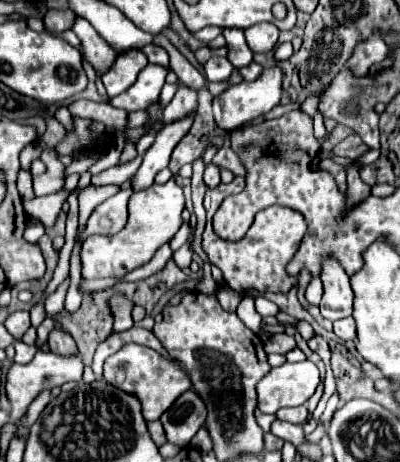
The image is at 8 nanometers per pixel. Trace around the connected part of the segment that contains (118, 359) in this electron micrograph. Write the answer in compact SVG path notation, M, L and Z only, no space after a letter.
M125 344L119 352L105 360L105 380L115 384L115 388L123 388L125 392L135 392L143 404L145 420L159 420L161 414L185 392L191 388L189 376L179 368L173 366L169 360L161 358L155 350L141 346L141 344Z

